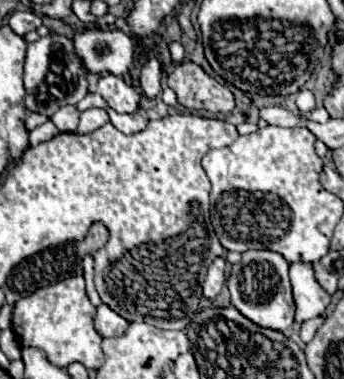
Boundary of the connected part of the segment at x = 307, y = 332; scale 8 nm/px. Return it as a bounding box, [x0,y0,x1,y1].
[301,317,323,343]

